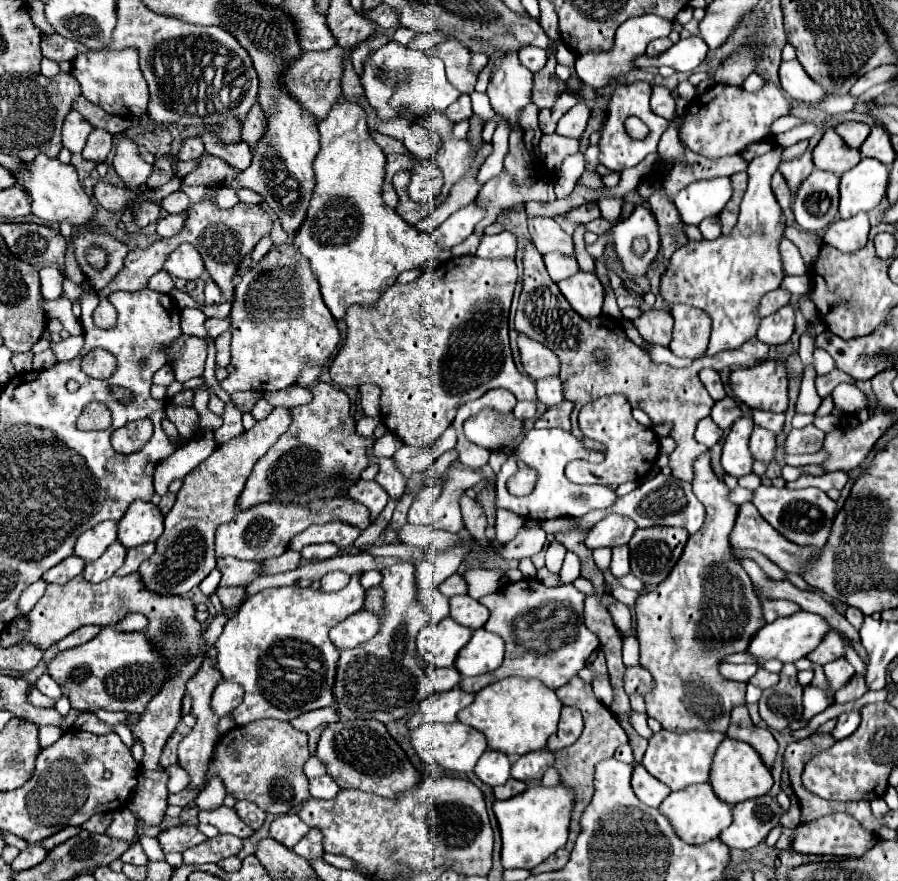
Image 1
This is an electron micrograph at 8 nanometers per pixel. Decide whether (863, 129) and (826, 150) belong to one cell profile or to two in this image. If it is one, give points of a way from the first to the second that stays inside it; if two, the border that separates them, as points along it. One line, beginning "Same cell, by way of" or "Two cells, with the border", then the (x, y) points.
Two cells, with the border (834, 126), (836, 132), (844, 139), (844, 142), (849, 147), (860, 149)

